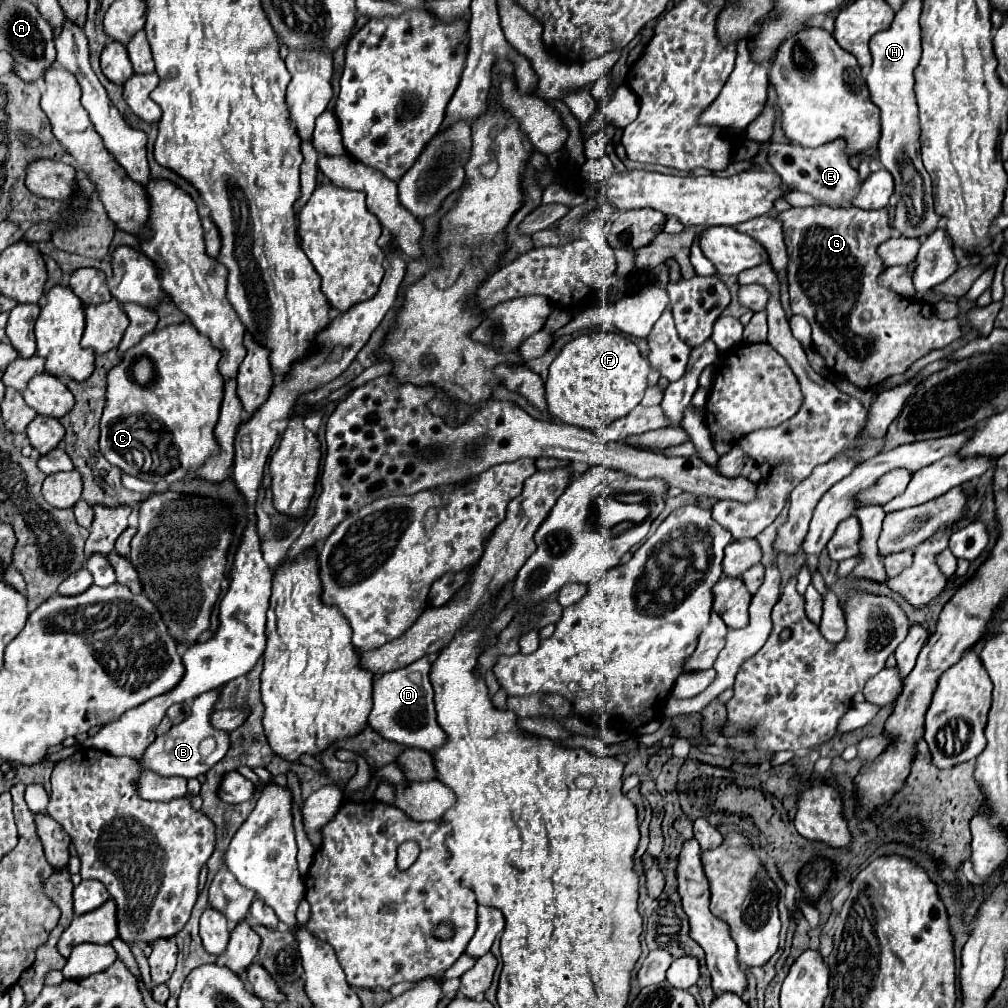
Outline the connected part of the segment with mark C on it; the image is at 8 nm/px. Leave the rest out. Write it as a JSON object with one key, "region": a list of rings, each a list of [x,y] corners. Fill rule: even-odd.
{"region":[[[179,323],[179,325],[167,325],[159,331],[153,331],[149,335],[145,335],[145,339],[141,339],[141,343],[137,343],[137,347],[131,347],[129,351],[125,351],[125,355],[121,357],[121,363],[117,367],[113,367],[113,371],[109,371],[107,375],[107,401],[105,401],[105,411],[101,415],[101,439],[99,439],[99,451],[101,455],[115,467],[119,467],[123,473],[127,475],[133,475],[133,477],[139,477],[143,481],[153,481],[157,485],[163,485],[163,487],[169,487],[173,483],[181,483],[189,473],[193,473],[211,453],[217,451],[217,441],[215,441],[215,435],[213,435],[213,427],[219,419],[219,407],[221,407],[221,399],[223,399],[223,377],[219,375],[217,371],[217,363],[221,359],[221,351],[215,349],[209,339],[205,339],[205,335],[201,335],[191,323]],[[141,357],[147,357],[151,363],[153,363],[153,381],[147,383],[147,385],[139,385],[133,377],[133,365],[141,359]]]}

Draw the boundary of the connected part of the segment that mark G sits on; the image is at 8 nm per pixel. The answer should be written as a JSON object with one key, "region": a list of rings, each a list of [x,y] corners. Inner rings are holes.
{"region":[[[793,207],[777,215],[783,223],[785,245],[789,255],[789,295],[793,313],[803,315],[811,323],[811,341],[817,353],[825,357],[827,367],[849,379],[861,389],[877,387],[887,377],[905,373],[915,361],[935,349],[963,339],[963,331],[957,319],[943,321],[935,315],[933,305],[919,299],[899,297],[893,289],[881,287],[879,275],[885,271],[877,247],[891,239],[891,223],[885,209],[863,211],[857,207],[833,209],[833,207]]]}

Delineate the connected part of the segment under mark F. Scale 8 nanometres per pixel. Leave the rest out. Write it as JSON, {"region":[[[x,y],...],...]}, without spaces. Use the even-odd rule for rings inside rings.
{"region":[[[585,333],[569,341],[549,367],[545,383],[547,409],[561,423],[587,431],[607,427],[641,403],[647,389],[649,361],[621,333]]]}

